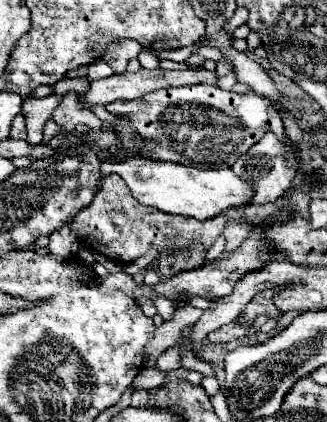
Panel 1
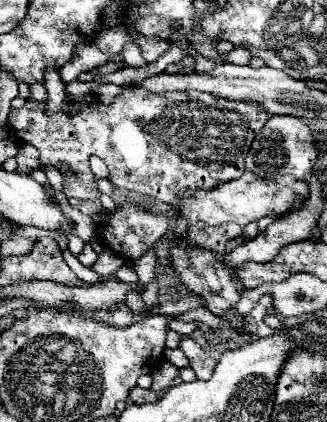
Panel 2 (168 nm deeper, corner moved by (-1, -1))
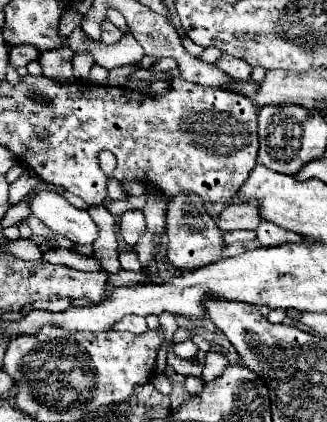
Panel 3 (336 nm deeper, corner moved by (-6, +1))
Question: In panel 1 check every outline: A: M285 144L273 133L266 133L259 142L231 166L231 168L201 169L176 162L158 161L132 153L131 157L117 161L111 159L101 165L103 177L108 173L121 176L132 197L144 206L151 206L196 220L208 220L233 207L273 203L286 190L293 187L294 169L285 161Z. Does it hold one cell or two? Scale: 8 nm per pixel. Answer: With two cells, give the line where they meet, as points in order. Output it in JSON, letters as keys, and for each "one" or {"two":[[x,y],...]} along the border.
{"A":{"two":[[231,168],[231,171],[251,188],[253,192],[250,198],[251,202]]}}

